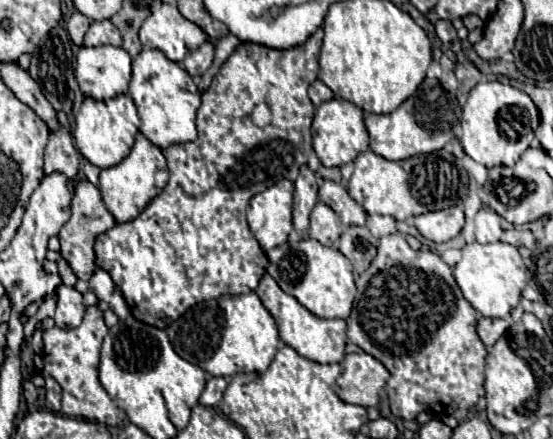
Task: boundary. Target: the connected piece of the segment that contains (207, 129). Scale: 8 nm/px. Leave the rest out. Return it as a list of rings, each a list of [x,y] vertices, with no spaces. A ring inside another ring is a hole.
[[[319,28],[305,44],[289,50],[243,42],[203,92],[203,102],[197,110],[199,138],[163,150],[169,166],[167,186],[135,220],[115,224],[111,230],[97,236],[95,264],[109,272],[137,320],[165,330],[197,302],[223,294],[247,294],[257,288],[269,260],[247,226],[245,208],[255,194],[269,188],[279,178],[295,180],[299,166],[305,164],[313,152],[311,126],[315,106],[307,96],[307,88],[319,74],[321,40],[323,30]],[[261,102],[269,104],[273,112],[273,122],[267,128],[257,128],[249,120],[251,110]]]

